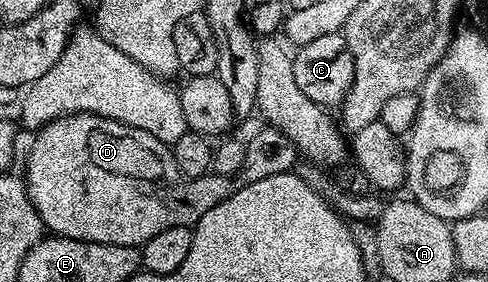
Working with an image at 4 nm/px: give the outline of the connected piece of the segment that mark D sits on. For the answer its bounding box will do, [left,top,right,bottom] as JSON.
[22,113,298,248]

